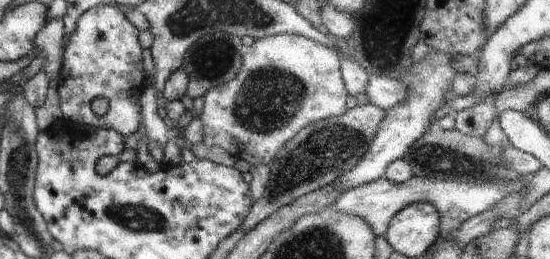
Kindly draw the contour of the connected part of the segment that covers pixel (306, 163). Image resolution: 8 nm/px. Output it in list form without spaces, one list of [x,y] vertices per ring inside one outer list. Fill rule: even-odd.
[[[370,102],[366,105],[353,104],[341,116],[312,124],[310,129],[302,129],[302,133],[298,133],[298,137],[289,141],[285,151],[278,152],[277,159],[270,163],[268,189],[253,205],[245,224],[242,225],[243,230],[248,232],[268,219],[282,206],[290,203],[295,195],[306,195],[322,186],[329,186],[349,172],[369,151],[369,146],[376,139],[376,131],[380,131],[378,127],[384,123],[386,114],[386,110]]]

